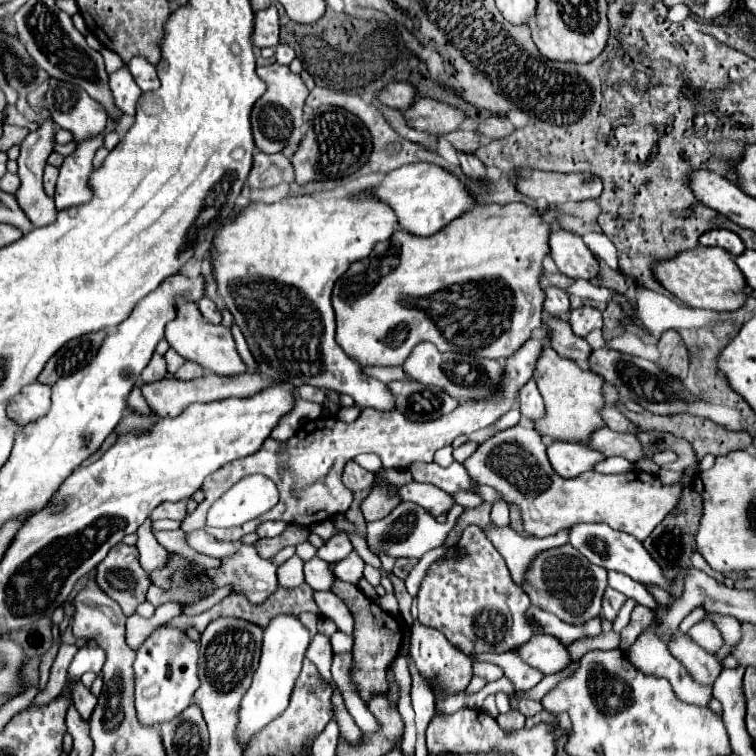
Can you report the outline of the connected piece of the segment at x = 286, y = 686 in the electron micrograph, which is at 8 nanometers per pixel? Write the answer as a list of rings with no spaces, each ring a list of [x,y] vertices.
[[[277,615],[265,629],[261,661],[253,675],[253,683],[247,689],[239,707],[239,723],[237,723],[235,741],[241,745],[243,751],[249,747],[249,741],[255,737],[255,733],[259,733],[265,725],[269,725],[289,705],[289,697],[301,673],[301,661],[305,657],[305,649],[309,641],[311,641],[309,631],[301,625],[299,617],[295,615]]]

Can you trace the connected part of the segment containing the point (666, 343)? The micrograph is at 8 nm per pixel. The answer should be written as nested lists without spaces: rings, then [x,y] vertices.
[[[665,331],[657,343],[661,359],[659,367],[665,369],[671,377],[677,377],[679,381],[685,381],[687,367],[689,367],[689,353],[681,345],[681,337],[677,331]]]

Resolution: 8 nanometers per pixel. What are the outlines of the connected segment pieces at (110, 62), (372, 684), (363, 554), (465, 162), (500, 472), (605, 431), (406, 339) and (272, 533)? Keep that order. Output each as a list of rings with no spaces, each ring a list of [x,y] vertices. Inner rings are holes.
[[[101,49],[101,55],[103,55],[103,59],[105,59],[105,67],[107,67],[107,73],[109,73],[109,75],[123,67],[121,59],[119,59],[113,51],[109,51],[109,49]]]
[[[335,577],[335,583],[331,585],[331,593],[335,593],[351,611],[355,619],[355,649],[353,649],[353,665],[351,665],[351,679],[355,683],[355,689],[359,691],[363,703],[369,703],[369,697],[375,697],[377,693],[387,691],[387,667],[393,663],[393,659],[399,653],[401,647],[401,625],[395,617],[385,613],[377,603],[367,599],[355,585],[343,583]]]
[[[337,530],[336,533],[338,532],[344,532],[349,535],[349,538],[351,539],[351,543],[354,549],[357,551],[359,556],[365,561],[365,563],[370,564],[371,566],[373,566],[374,568],[378,570],[381,570],[382,563],[380,559],[375,553],[373,553],[369,549],[367,542],[365,541],[363,537],[361,537],[360,535],[356,533],[349,533],[349,532]]]
[[[459,153],[459,161],[461,161],[461,169],[469,179],[475,181],[487,181],[487,173],[485,173],[485,165],[471,153]]]
[[[515,425],[513,429],[499,431],[491,439],[483,441],[479,449],[463,463],[477,485],[493,487],[505,503],[519,507],[523,527],[535,537],[555,535],[565,527],[579,523],[607,523],[611,529],[629,533],[639,541],[665,519],[665,513],[677,505],[677,499],[691,477],[683,475],[681,485],[663,485],[655,475],[643,471],[631,471],[621,475],[603,475],[597,471],[583,473],[577,479],[563,479],[549,465],[545,443],[541,435],[529,425]]]
[[[601,427],[601,429],[593,431],[593,437],[587,443],[587,447],[601,451],[605,457],[621,455],[631,463],[641,457],[647,457],[641,449],[641,443],[637,441],[637,437],[633,433],[615,433],[609,427]]]
[[[511,203],[507,207],[499,207],[499,205],[479,207],[479,205],[475,205],[473,209],[469,209],[469,213],[465,213],[465,217],[457,217],[457,221],[451,221],[445,229],[441,229],[441,233],[435,233],[433,237],[413,237],[411,233],[395,231],[395,239],[381,241],[379,249],[373,249],[373,253],[369,257],[353,263],[333,289],[333,309],[337,315],[337,343],[339,343],[339,347],[349,357],[353,357],[361,367],[367,367],[367,365],[401,367],[405,363],[405,359],[409,357],[409,353],[413,351],[413,347],[421,341],[433,343],[441,353],[445,353],[445,351],[473,353],[473,357],[489,357],[489,359],[511,357],[531,337],[531,331],[541,327],[541,323],[543,323],[541,311],[543,311],[545,293],[539,285],[539,277],[543,271],[541,261],[549,253],[549,245],[547,245],[549,231],[551,231],[551,227],[541,219],[541,213],[533,207],[523,205],[523,203]]]
[[[269,521],[257,529],[257,535],[259,537],[279,537],[285,531],[285,527],[287,527],[287,523],[283,523],[283,521]]]

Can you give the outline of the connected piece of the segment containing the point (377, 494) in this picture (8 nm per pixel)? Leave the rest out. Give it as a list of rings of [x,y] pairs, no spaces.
[[[383,483],[381,487],[373,489],[371,495],[361,503],[361,513],[365,517],[365,521],[377,521],[381,517],[385,517],[387,513],[391,513],[391,509],[399,503],[399,497],[387,497],[387,485],[389,483]]]

